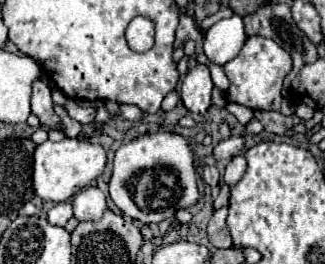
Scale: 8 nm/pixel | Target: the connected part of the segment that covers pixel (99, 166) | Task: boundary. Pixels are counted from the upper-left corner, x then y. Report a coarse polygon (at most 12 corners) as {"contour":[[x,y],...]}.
{"contour":[[45,141],[33,155],[33,193],[69,201],[105,169],[105,149]]}

